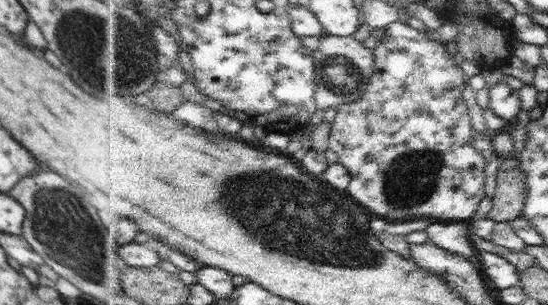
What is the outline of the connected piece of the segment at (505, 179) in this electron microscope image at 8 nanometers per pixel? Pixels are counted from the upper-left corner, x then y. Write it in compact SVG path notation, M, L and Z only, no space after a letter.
M511 157L499 169L497 192L489 217L498 223L517 220L524 216L530 186L528 174L518 157Z

